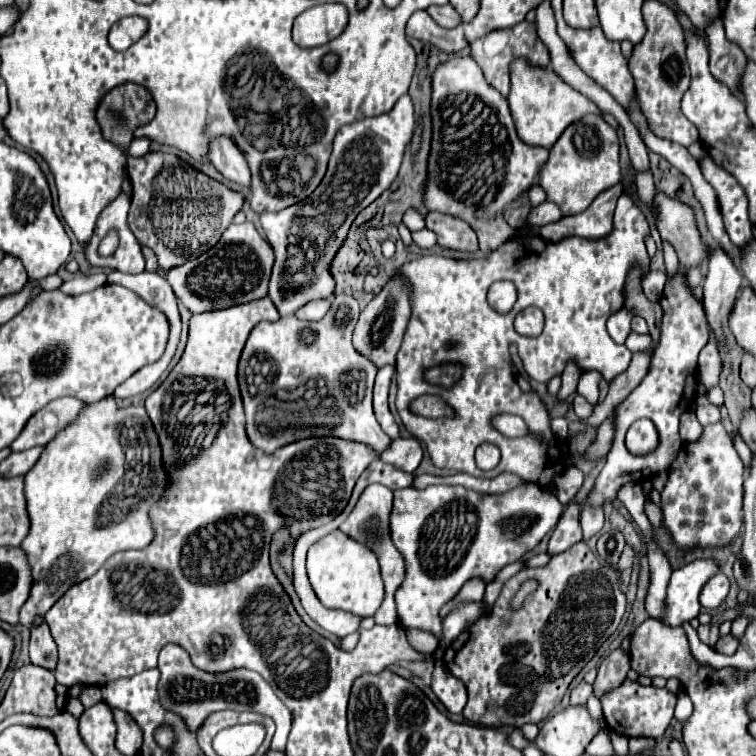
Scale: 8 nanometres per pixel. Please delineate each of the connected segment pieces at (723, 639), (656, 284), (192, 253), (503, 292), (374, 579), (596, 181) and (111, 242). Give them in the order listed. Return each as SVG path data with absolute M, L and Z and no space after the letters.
M726 634L726 636L720 636L720 640L718 640L718 644L714 646L720 654L734 654L736 652L736 648L738 648L738 638L734 638L732 634Z
M648 272L642 278L642 288L646 298L650 300L658 300L664 292L664 282L666 282L666 274L664 272Z
M126 152L126 170L132 184L128 228L140 246L154 250L164 270L180 266L210 250L246 200L242 192L234 192L222 182L208 178L172 152L148 152L140 158L132 158Z
M500 280L494 282L488 290L488 304L496 310L496 312L510 312L514 302L516 302L516 286L510 280Z
M340 530L330 532L328 536L310 546L306 568L310 584L318 600L326 608L338 608L358 616L374 616L374 612L382 604L384 590L378 560L374 558L374 554L370 554L370 550L366 550L366 546L354 542Z
M586 114L572 122L552 146L550 158L540 172L540 186L564 216L574 216L586 210L602 190L616 186L620 176L620 142L616 130L598 114Z
M110 230L110 232L102 238L100 248L98 248L98 254L102 254L102 256L110 256L116 248L118 248L118 234L116 234L116 230Z

